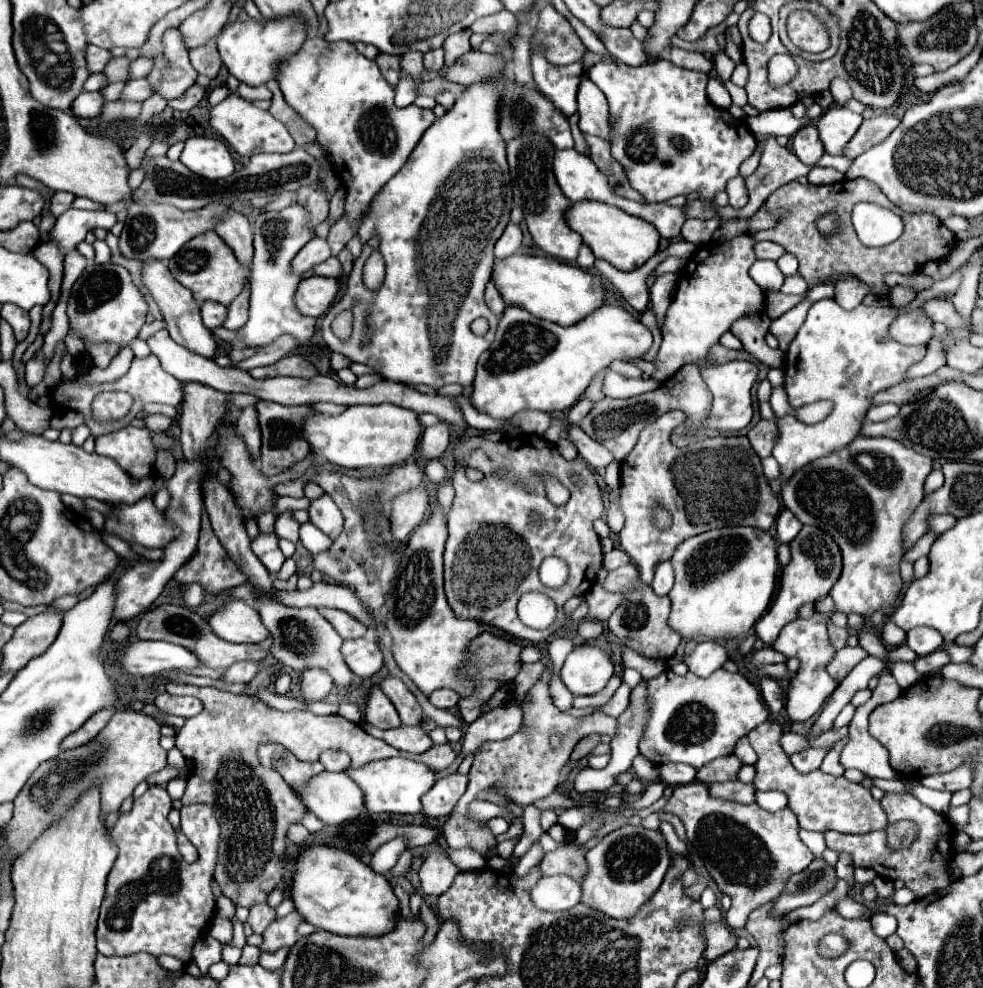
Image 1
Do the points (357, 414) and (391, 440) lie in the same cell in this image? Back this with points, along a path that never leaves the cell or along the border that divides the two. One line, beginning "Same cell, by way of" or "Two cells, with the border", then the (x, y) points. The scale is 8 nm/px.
Same cell, by way of (373, 432)

